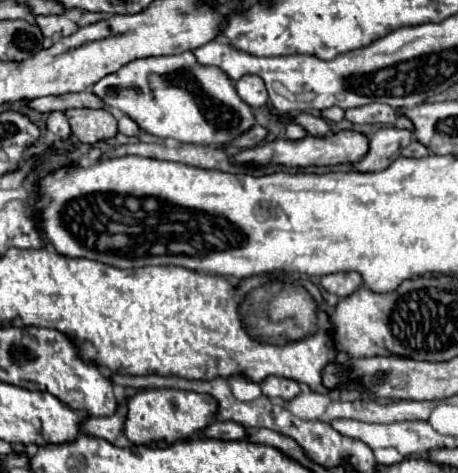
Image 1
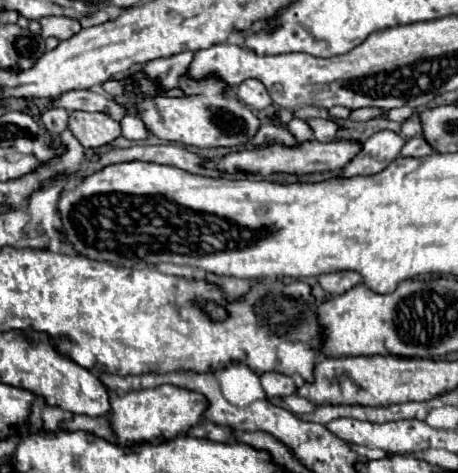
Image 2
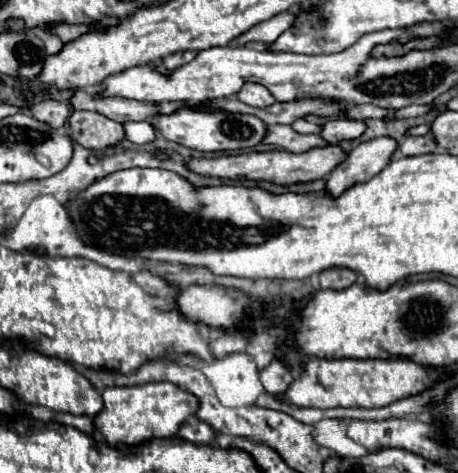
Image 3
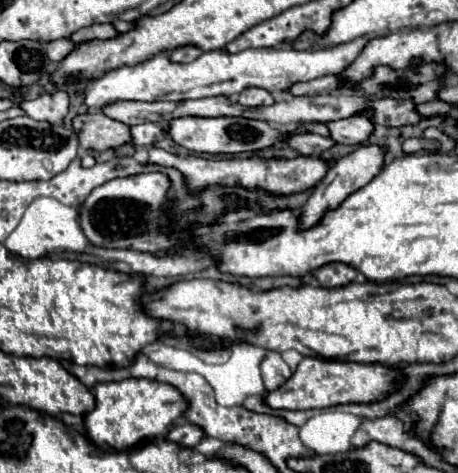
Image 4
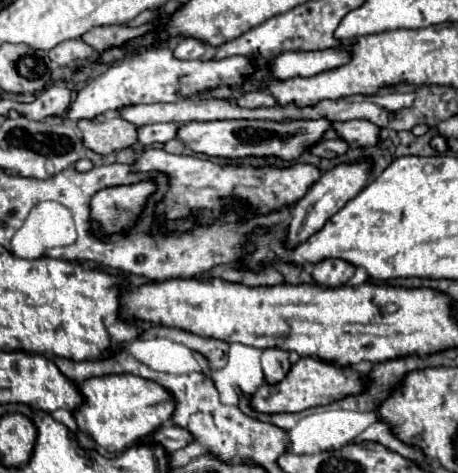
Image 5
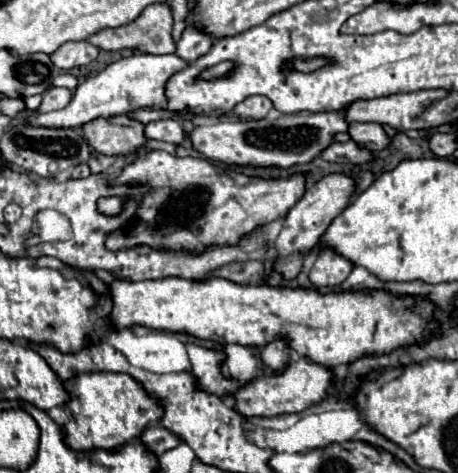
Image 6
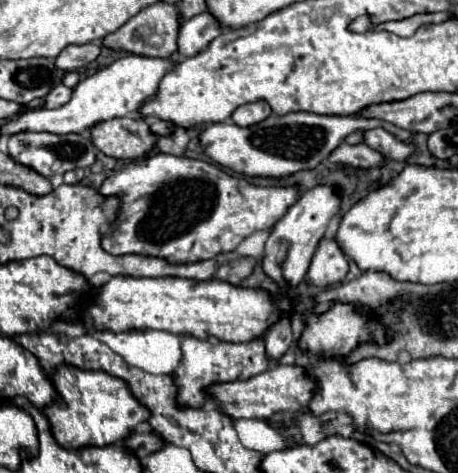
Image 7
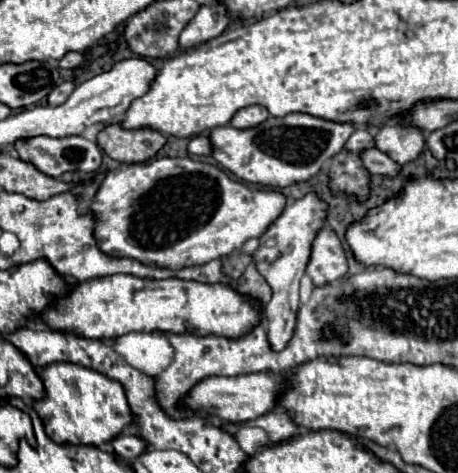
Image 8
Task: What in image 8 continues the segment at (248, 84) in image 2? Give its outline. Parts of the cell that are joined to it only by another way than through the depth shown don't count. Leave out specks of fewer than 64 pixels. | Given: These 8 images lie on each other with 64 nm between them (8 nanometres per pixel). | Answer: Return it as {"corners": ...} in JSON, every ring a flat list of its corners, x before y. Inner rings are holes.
{"corners":[[246,106,246,108,242,108,242,110,238,110,234,114,234,118,230,120,230,126,240,128,240,130,254,128,256,124,262,124,268,116,270,114,268,114,268,110,264,106]]}

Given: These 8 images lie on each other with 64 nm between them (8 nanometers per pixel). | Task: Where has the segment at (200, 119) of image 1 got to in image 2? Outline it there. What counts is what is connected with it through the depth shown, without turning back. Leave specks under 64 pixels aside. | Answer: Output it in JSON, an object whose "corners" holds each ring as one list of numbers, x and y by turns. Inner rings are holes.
{"corners":[[182,52,182,54,174,54,168,58,160,58,160,60,152,60,146,66,142,66,142,70,158,80,166,90,180,86,184,90,186,96,182,98,152,98,152,100,144,100,140,96,132,96,128,92,124,92,124,82,116,82,116,80,108,80,102,88,114,96,114,100,130,110,134,110,144,124,148,126,148,130,152,134,156,134,162,140,168,142,180,142,186,146,196,146,196,148,218,148,218,146,242,146,248,140,252,140,252,136,256,136,258,128,260,128,260,118,244,104,240,104,238,100,228,100,226,98,226,86,216,80,216,78,208,78,202,82,194,82,190,80,186,74,188,64,192,62,192,52]]}

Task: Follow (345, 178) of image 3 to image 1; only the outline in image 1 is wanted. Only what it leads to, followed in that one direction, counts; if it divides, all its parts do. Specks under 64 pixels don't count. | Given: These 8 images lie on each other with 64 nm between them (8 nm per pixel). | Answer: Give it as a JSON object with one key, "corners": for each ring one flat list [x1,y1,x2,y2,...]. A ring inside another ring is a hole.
{"corners":[[380,128,370,138,370,148,362,160,352,164,354,172,378,172,388,168,412,140,412,132,398,128]]}

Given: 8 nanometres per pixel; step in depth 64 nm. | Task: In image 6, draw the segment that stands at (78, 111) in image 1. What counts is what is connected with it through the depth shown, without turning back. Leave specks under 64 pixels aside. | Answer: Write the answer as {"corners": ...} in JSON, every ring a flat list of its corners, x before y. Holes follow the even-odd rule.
{"corners":[[112,116,88,122,84,128,88,144,104,156,128,156,146,146,144,124,130,116]]}

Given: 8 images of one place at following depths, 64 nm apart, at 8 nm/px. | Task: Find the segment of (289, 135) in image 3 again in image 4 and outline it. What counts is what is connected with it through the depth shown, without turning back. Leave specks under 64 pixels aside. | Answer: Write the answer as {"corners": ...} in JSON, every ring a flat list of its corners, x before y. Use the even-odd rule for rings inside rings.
{"corners":[[294,134,286,144,306,156,318,156,324,150,330,150,332,146,336,146,336,142,332,138,324,138,318,134,300,134,300,136]]}

